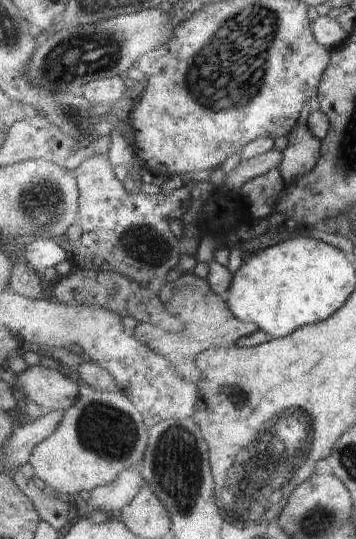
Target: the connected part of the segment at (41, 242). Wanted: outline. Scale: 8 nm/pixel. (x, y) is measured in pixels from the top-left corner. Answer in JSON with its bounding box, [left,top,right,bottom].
[24,238,69,273]

